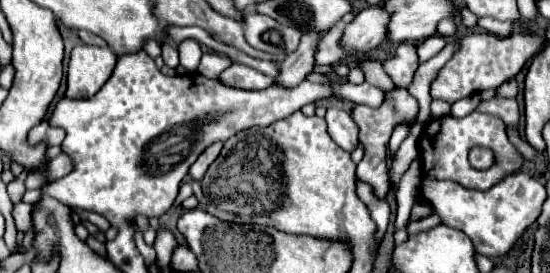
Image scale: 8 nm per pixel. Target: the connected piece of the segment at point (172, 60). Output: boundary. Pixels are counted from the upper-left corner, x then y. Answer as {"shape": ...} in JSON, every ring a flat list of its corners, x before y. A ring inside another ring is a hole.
{"shape":[[163,44,161,46,163,48,163,60,165,60,165,64,167,66,171,66,171,68,177,68,177,64,179,64,179,52,177,52,177,46,175,44]]}

